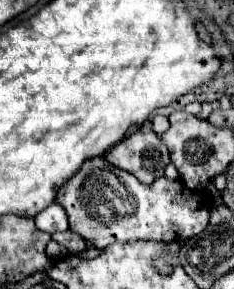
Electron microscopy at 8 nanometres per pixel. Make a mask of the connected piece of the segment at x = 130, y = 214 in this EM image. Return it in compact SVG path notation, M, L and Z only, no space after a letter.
M101 156L83 162L81 170L59 188L57 202L61 202L61 206L69 216L69 228L95 248L105 248L113 242L133 242L133 240L161 240L161 242L187 240L205 230L211 208L211 198L207 192L189 190L181 180L169 180L165 176L157 178L151 186L143 186L133 174L111 166Z

